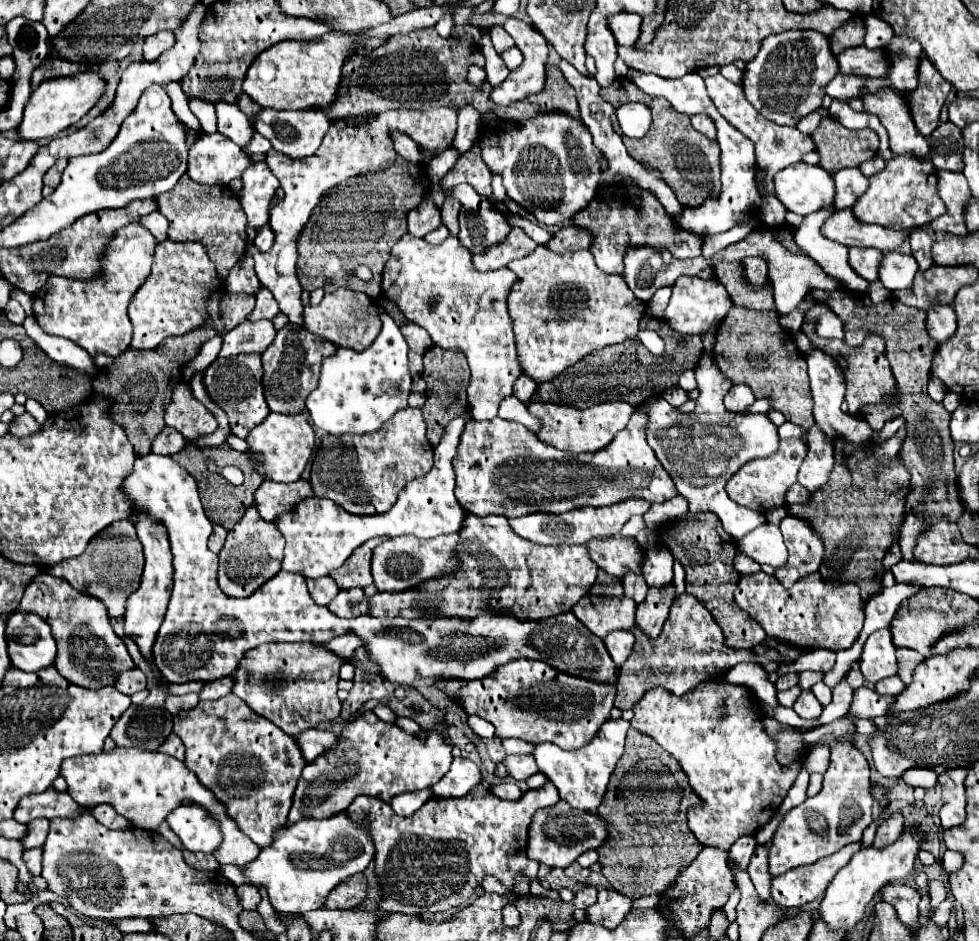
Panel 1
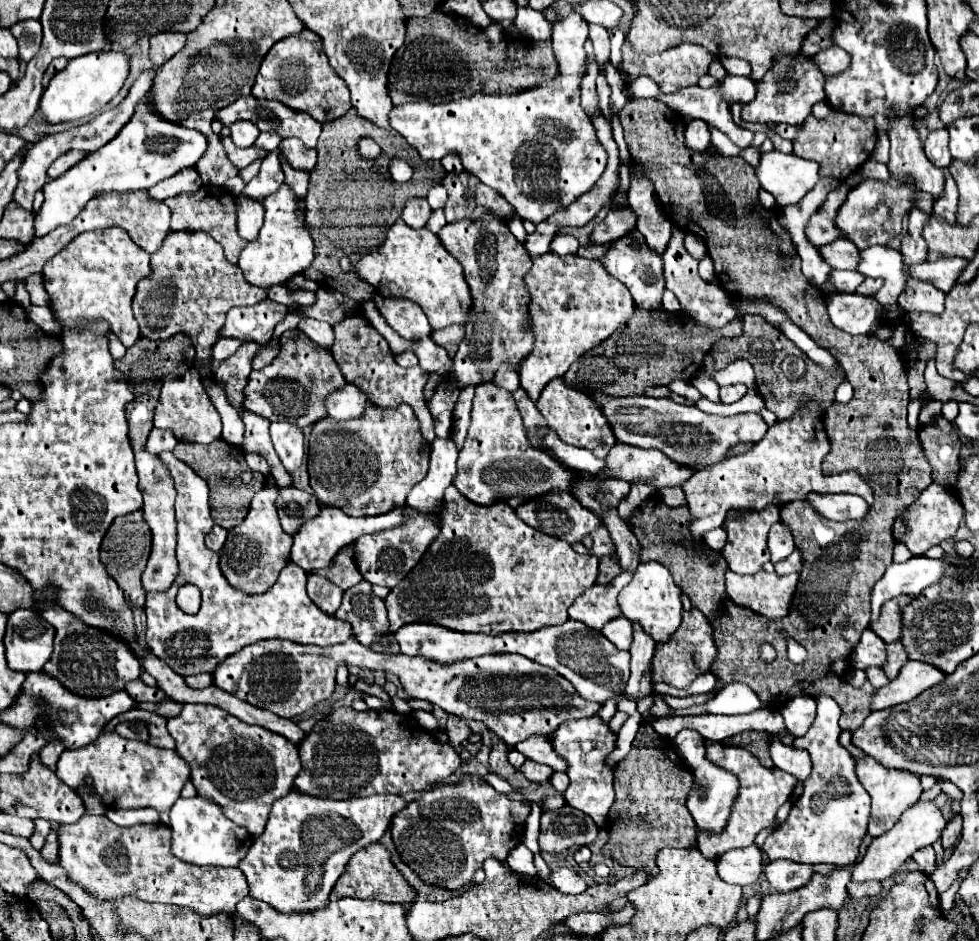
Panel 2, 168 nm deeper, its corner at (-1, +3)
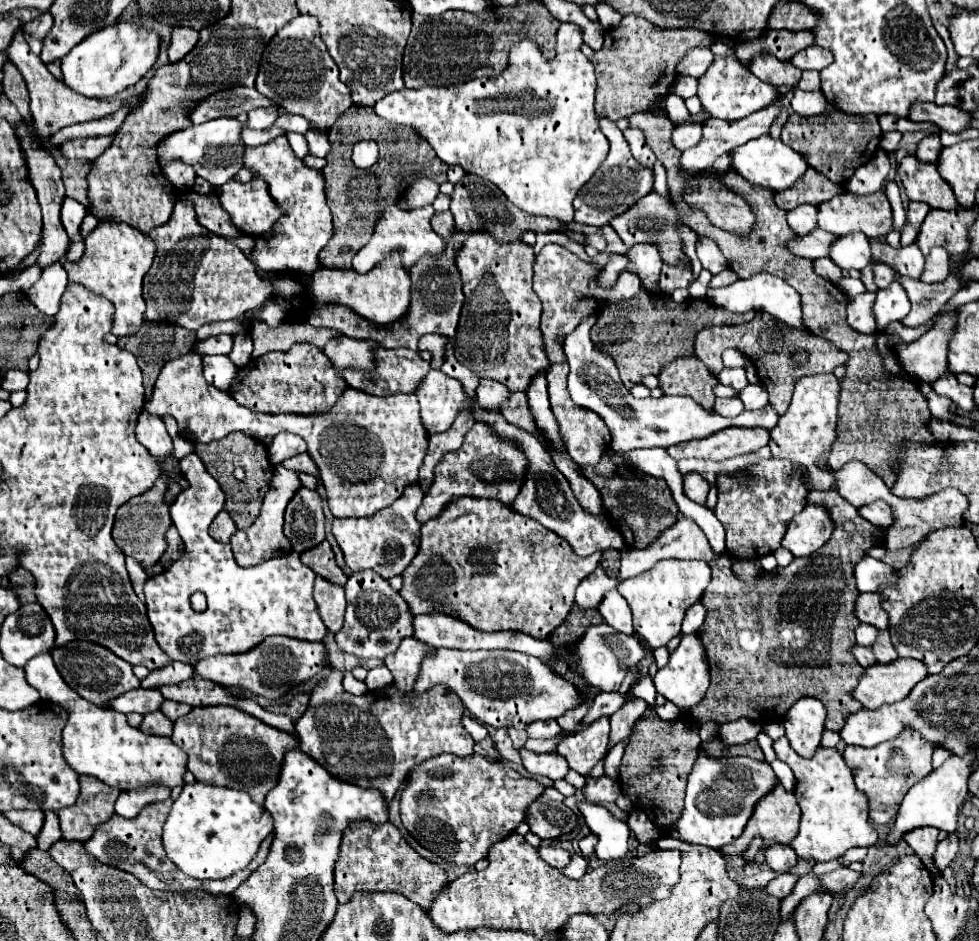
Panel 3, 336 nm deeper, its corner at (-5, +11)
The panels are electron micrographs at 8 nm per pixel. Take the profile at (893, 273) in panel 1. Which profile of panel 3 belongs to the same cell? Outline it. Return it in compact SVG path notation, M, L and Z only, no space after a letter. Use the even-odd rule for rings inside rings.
M864 233L844 235L832 245L830 259L838 267L842 267L844 271L848 271L848 269L864 269L864 267L868 267L872 263L870 239Z

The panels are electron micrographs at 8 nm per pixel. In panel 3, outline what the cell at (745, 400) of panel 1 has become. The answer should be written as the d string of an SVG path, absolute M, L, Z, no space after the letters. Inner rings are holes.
M722 369L722 373L718 375L718 381L722 385L732 387L738 393L748 385L748 379L746 379L746 371L744 369Z

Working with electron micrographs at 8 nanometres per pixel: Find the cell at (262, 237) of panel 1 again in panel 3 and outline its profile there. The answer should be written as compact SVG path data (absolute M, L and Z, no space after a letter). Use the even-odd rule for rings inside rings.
M260 179L248 183L228 181L218 189L218 197L232 223L250 237L266 233L282 215L268 193L268 187Z

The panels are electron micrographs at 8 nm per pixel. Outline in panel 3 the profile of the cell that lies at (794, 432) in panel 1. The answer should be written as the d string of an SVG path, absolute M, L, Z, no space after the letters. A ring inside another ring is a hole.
M749 384L740 393L739 397L746 410L758 410L769 404L768 392L761 384Z

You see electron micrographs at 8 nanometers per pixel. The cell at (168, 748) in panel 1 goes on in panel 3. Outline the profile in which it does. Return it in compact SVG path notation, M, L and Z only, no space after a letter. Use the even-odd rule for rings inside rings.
M162 711L146 713L144 721L140 725L140 729L144 733L150 733L150 735L168 735L168 737L172 735L172 727L174 727L174 723Z

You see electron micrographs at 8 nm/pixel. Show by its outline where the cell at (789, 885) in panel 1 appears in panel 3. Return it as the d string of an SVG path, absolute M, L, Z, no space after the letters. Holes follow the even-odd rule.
M776 843L766 847L766 863L774 873L788 873L798 863L798 857L788 845Z

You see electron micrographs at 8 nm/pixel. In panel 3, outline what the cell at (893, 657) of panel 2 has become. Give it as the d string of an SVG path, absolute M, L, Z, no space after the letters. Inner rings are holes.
M880 631L880 637L876 639L876 645L872 649L876 653L878 663L882 663L882 665L888 665L888 663L898 659L898 653L896 653L892 641L890 641L890 633L888 631Z

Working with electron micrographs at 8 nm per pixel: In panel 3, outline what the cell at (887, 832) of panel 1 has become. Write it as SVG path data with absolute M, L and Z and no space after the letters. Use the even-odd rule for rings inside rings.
M904 731L902 737L880 743L876 747L854 747L848 745L842 753L848 767L854 773L854 781L858 789L864 789L868 795L868 807L870 807L870 819L878 825L886 825L896 815L896 809L900 807L900 801L904 799L904 793L916 785L920 779L924 779L928 773L932 773L932 757L934 745L924 741L920 733L916 731Z

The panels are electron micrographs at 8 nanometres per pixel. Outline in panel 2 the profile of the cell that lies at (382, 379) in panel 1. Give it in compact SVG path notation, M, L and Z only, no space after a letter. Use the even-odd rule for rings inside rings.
M344 385L344 389L330 393L328 401L326 401L328 417L332 417L336 421L348 421L352 417L354 419L362 417L366 405L370 405L370 401L354 385Z

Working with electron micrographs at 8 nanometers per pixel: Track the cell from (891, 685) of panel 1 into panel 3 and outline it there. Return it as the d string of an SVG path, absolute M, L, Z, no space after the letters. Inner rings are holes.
M856 645L854 655L856 655L856 659L858 659L858 663L860 663L862 667L872 667L872 665L878 663L876 657L874 657L874 651L872 651L872 649L864 649L864 647Z

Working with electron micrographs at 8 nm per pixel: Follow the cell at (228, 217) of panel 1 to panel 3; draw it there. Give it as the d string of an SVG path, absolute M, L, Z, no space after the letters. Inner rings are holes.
M188 191L188 193L182 193L180 197L194 203L198 223L204 225L206 229L210 229L212 233L218 233L220 237L224 237L228 241L244 237L244 233L240 229L236 229L236 225L228 217L228 213L222 209L218 195L214 195L214 193L200 195L196 191Z

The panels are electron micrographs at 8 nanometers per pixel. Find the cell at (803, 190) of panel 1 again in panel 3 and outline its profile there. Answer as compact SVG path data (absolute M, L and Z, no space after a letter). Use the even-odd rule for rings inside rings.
M764 135L764 137L756 137L756 139L748 141L746 145L740 145L740 149L734 149L732 151L732 167L744 179L752 181L754 185L762 185L772 191L786 191L802 179L802 175L806 173L806 169L810 165L802 153L790 149L780 139L772 139L770 135Z

